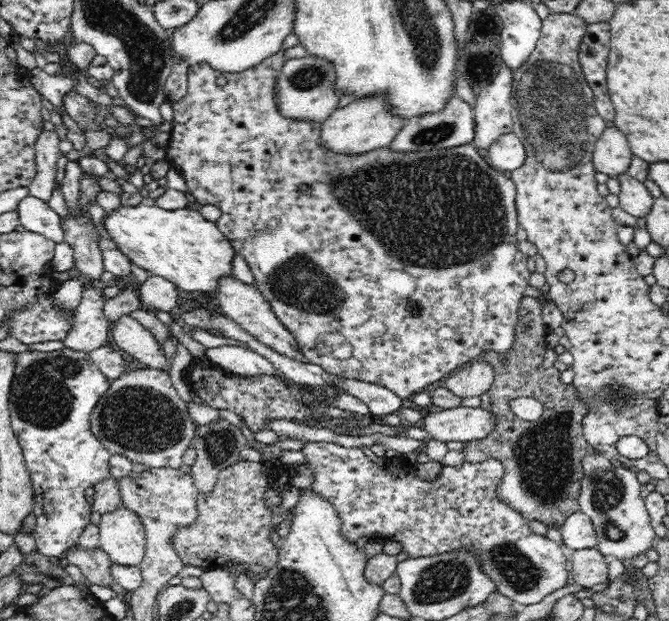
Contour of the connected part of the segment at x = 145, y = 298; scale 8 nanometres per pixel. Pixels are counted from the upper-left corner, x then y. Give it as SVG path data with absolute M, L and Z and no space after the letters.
M149 275L139 290L140 309L144 312L170 312L179 298L177 286L160 276Z

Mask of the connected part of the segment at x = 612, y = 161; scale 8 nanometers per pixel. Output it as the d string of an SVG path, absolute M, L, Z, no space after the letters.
M616 126L606 127L602 136L595 142L593 168L610 176L626 173L633 154L628 139Z

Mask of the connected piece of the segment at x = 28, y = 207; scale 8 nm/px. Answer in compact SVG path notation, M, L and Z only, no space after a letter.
M29 194L20 200L17 211L20 224L26 230L41 234L58 246L65 242L62 219L46 201Z

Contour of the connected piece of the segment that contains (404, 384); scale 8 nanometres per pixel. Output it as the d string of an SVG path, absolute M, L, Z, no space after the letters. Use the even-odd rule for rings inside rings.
M285 50L266 57L260 64L241 73L214 69L208 63L189 66L188 90L182 100L172 104L174 117L170 138L166 145L168 164L178 167L188 186L188 194L196 206L212 204L222 212L217 220L218 229L248 263L254 275L255 286L269 302L280 323L294 335L298 349L304 353L306 362L318 365L338 377L356 379L378 384L403 399L410 400L429 384L445 378L466 363L472 362L481 352L507 351L515 341L515 328L520 326L518 310L525 296L530 278L526 267L527 256L518 249L518 221L516 210L516 185L501 171L490 166L472 144L452 148L398 152L390 147L377 148L359 155L336 153L320 145L320 121L304 121L284 117L277 108L276 78L286 62ZM356 174L356 180L342 182L344 176ZM300 186L308 186L310 194L302 193ZM386 270L404 270L416 278L416 290L406 298L384 294L378 286L378 278Z

